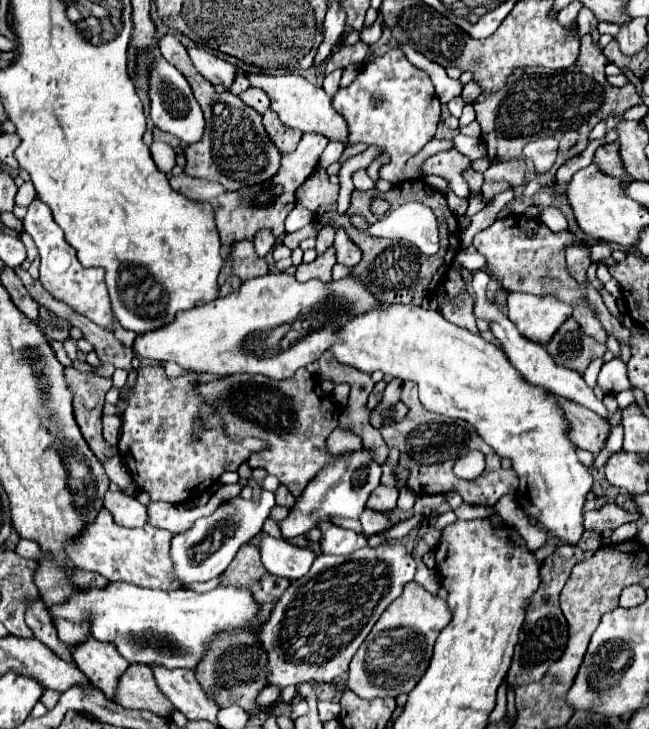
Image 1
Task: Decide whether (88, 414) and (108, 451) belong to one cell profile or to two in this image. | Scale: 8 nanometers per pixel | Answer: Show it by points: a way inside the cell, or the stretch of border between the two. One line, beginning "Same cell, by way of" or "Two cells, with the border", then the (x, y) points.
Same cell, by way of (106, 451)

